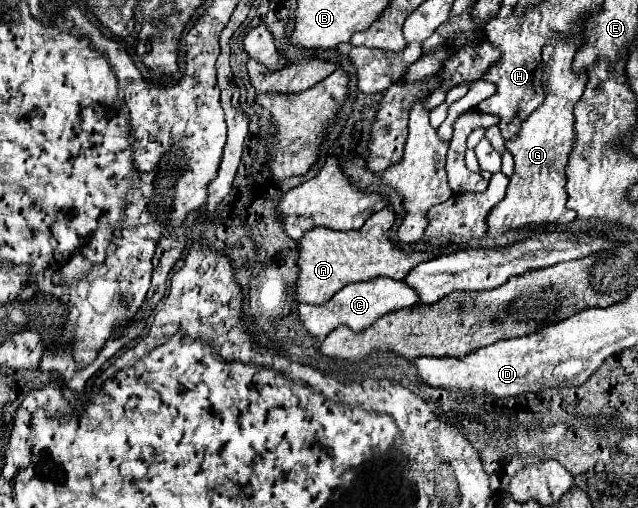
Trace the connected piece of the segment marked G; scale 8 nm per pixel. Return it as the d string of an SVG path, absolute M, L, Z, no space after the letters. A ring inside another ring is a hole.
M549 43L543 49L543 87L547 87L547 99L539 107L539 111L533 111L527 117L527 123L523 123L523 127L521 127L519 139L505 141L507 151L515 159L515 171L509 177L507 195L487 215L487 233L503 233L503 231L523 229L523 227L525 229L529 229L529 227L535 229L535 227L543 227L543 225L565 227L565 225L569 225L569 223L575 221L575 213L565 209L565 203L567 203L565 169L567 169L567 163L569 163L569 153L571 153L573 143L575 143L573 107L581 99L583 89L587 85L587 79L583 79L583 75L575 75L571 71L571 61L573 61L575 53L577 53L577 49L571 47L571 43Z

